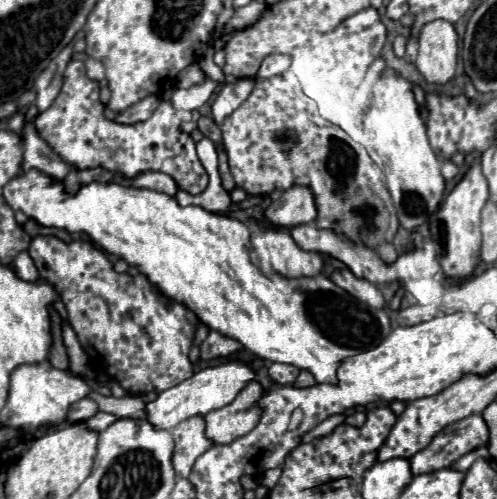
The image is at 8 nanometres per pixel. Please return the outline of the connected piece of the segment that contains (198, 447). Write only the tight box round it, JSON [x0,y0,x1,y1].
[172,416,212,478]

